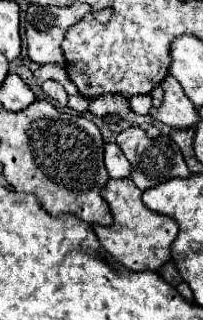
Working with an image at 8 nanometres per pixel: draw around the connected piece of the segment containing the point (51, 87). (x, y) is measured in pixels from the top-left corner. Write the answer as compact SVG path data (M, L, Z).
M44 81L44 83L42 83L42 91L44 91L50 99L54 99L54 101L58 101L62 107L66 107L68 95L66 95L64 87L62 87L58 81Z

